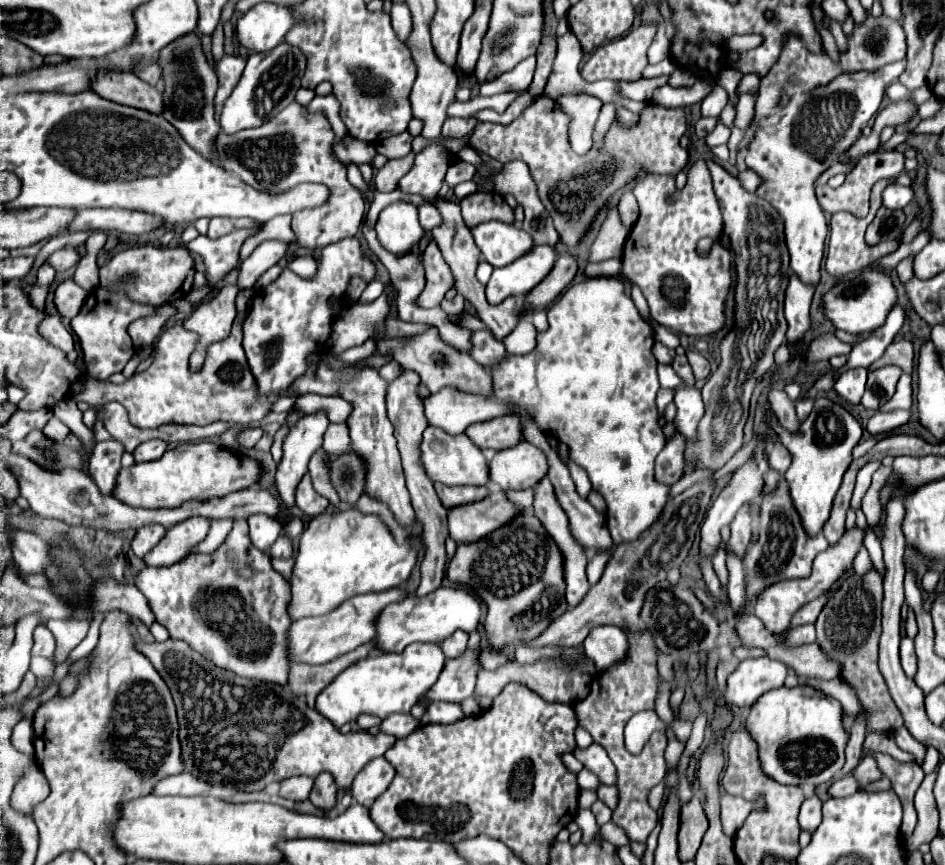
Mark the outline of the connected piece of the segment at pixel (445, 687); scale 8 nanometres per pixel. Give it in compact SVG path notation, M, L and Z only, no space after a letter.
M466 650L462 658L446 660L444 670L440 672L440 678L436 680L436 684L416 704L422 704L422 706L430 706L432 702L460 704L462 700L470 698L474 694L474 684L476 684L478 654L480 652Z

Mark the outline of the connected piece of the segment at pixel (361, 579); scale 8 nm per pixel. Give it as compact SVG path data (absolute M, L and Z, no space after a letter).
M354 508L336 516L328 512L314 516L304 528L298 552L294 556L292 576L288 580L292 588L288 614L292 620L320 616L332 612L344 600L356 594L396 588L408 580L418 552L418 538L412 540L412 544L398 546L376 516L364 516Z

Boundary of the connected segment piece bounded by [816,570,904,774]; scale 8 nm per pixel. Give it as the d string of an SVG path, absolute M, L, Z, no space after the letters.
M876 570L866 576L846 576L840 588L828 598L818 620L816 620L816 644L840 666L840 678L856 692L860 706L868 712L866 716L858 716L852 726L852 736L846 744L846 764L844 774L852 772L862 754L862 742L870 732L892 734L896 728L904 724L900 710L892 704L888 696L888 688L878 670L878 638L880 638L880 610L882 610L882 578Z

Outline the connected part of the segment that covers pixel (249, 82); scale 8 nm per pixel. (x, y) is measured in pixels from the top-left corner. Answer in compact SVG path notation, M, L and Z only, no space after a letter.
M286 42L278 44L276 48L272 48L268 52L250 54L240 82L232 90L230 98L224 102L224 108L220 114L222 130L232 134L232 132L240 132L244 128L256 128L256 126L268 122L272 110L276 114L294 102L294 96L296 96L296 90L300 88L304 70L306 70L306 56L302 54L300 48L294 48Z

